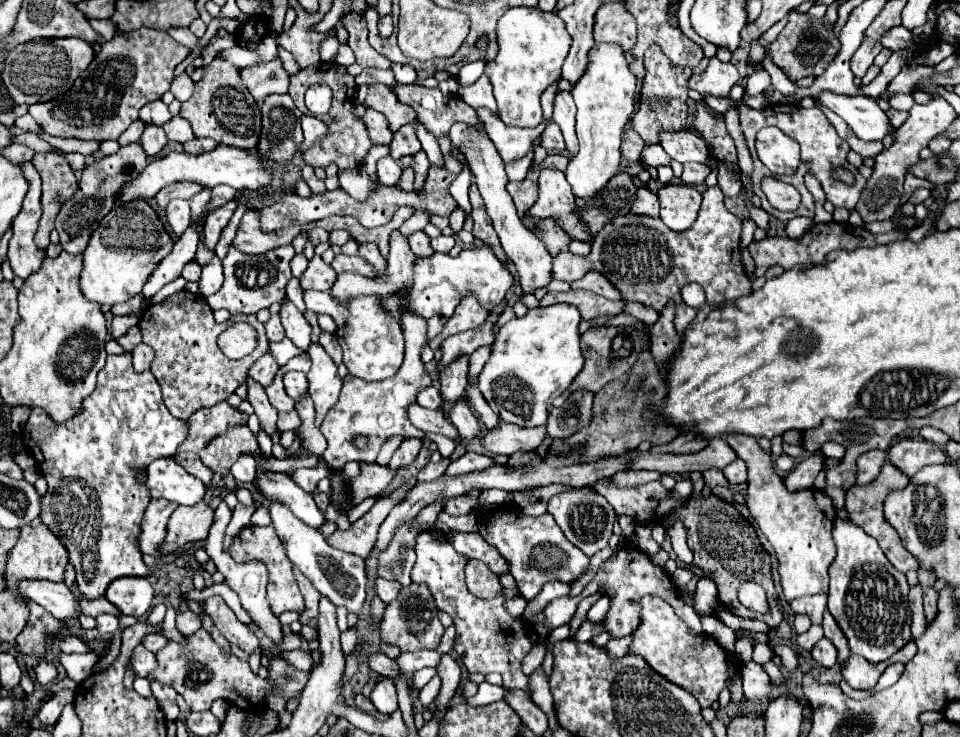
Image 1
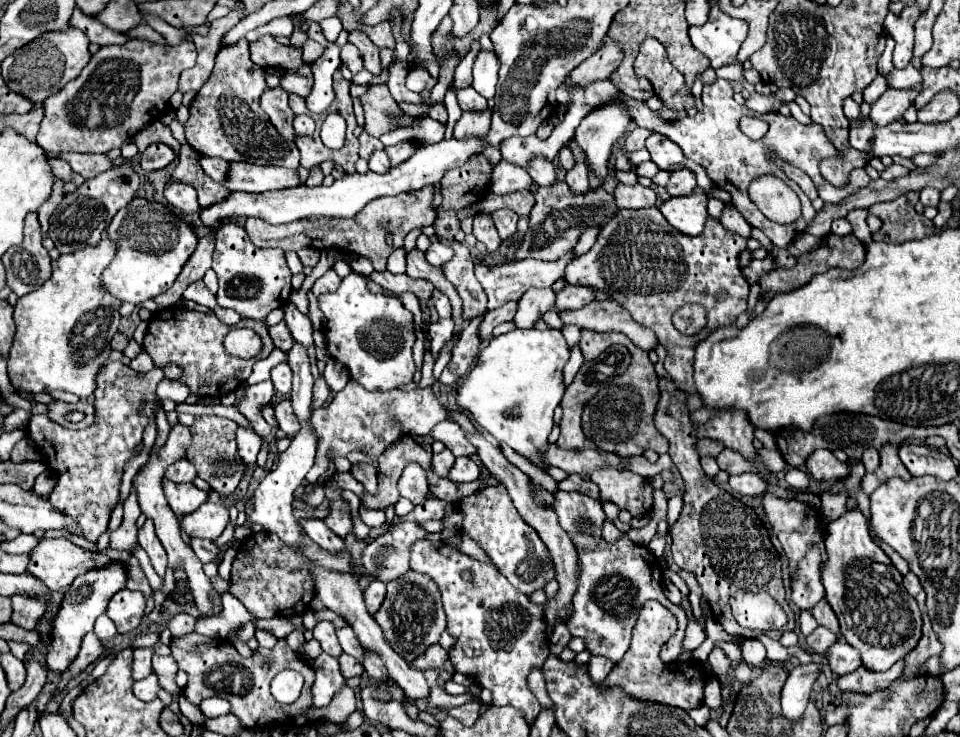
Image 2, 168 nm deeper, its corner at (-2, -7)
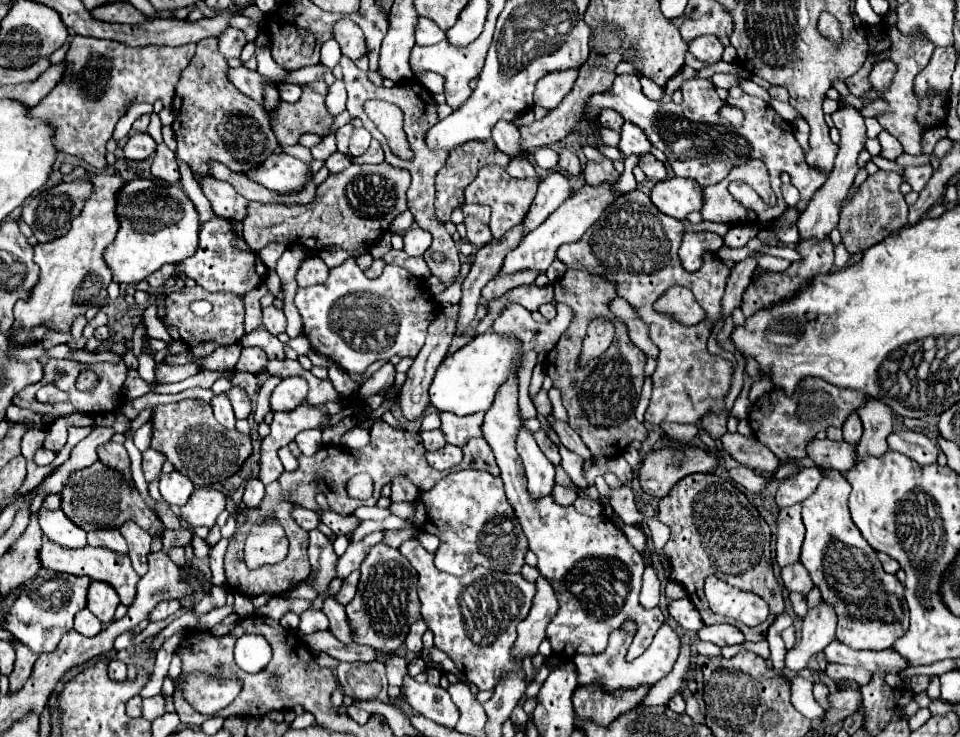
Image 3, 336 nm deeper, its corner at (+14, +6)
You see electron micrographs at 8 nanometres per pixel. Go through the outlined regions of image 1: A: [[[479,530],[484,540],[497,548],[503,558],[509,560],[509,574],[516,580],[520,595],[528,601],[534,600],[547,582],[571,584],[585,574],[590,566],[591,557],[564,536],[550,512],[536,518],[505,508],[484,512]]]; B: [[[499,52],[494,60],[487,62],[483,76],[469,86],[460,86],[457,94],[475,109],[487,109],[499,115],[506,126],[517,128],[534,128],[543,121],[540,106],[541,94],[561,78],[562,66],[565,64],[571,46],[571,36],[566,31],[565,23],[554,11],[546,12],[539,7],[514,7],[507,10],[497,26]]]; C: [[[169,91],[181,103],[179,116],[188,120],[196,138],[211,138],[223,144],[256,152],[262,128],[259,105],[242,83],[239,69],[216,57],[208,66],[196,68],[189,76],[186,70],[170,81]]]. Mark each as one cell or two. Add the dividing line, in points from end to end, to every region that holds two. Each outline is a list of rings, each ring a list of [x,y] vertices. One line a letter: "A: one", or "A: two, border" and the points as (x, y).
A: one
B: two, border (483, 75), (489, 79), (499, 114)
C: two, border (191, 76), (194, 84), (192, 93), (189, 98), (182, 102)

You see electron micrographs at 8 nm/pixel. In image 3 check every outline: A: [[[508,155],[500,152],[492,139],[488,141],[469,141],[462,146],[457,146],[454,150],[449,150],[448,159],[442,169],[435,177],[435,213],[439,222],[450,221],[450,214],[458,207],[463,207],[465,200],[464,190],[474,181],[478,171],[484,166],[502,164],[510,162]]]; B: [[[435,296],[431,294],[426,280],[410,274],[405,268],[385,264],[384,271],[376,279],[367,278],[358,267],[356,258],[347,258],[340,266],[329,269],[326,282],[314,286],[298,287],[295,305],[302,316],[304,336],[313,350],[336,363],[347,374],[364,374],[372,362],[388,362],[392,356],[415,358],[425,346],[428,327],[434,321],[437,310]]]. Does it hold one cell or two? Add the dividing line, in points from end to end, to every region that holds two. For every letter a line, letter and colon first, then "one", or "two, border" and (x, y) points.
A: one
B: one

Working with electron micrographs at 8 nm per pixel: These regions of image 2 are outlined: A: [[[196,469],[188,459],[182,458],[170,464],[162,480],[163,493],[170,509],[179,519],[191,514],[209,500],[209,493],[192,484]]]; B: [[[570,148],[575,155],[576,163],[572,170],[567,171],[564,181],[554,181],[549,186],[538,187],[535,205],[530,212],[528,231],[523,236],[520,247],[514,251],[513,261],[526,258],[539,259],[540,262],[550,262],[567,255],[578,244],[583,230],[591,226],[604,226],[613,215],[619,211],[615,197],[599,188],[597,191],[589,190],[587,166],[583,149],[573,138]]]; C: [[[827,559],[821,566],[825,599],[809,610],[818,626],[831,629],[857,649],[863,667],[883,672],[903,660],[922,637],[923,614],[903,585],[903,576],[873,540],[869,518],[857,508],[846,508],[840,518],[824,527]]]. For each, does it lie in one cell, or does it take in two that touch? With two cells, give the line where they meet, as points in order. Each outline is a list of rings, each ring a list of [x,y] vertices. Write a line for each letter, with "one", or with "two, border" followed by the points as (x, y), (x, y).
A: two, border (164, 478), (176, 483), (191, 482)
B: two, border (564, 181), (572, 194), (583, 194), (589, 190)
C: two, border (825, 598), (838, 621), (838, 632), (841, 636)

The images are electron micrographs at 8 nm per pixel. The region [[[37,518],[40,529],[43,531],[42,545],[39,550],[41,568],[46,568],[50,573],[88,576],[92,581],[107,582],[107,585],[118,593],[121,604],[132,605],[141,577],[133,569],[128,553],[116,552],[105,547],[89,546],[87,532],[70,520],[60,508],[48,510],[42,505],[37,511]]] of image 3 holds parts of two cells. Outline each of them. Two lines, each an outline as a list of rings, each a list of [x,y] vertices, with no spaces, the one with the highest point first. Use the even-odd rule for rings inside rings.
[[[40,506],[37,518],[43,535],[53,544],[64,549],[79,549],[87,544],[87,532],[77,526],[66,514],[58,510],[48,510]]]
[[[42,535],[42,545],[39,550],[41,568],[46,568],[50,573],[68,573],[73,576],[88,576],[99,582],[107,582],[109,587],[116,590],[119,600],[124,606],[132,605],[136,597],[136,589],[140,576],[133,569],[128,553],[120,553],[105,547],[94,547],[86,544],[79,549],[64,549],[55,545]]]

